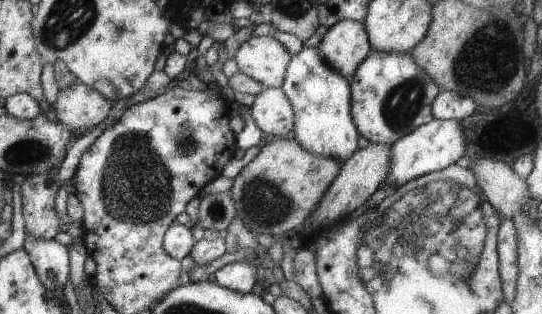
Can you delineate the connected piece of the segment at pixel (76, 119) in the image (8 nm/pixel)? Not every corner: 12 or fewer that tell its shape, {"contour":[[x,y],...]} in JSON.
{"contour":[[87,84],[59,91],[57,117],[84,133],[110,114],[114,103]]}

